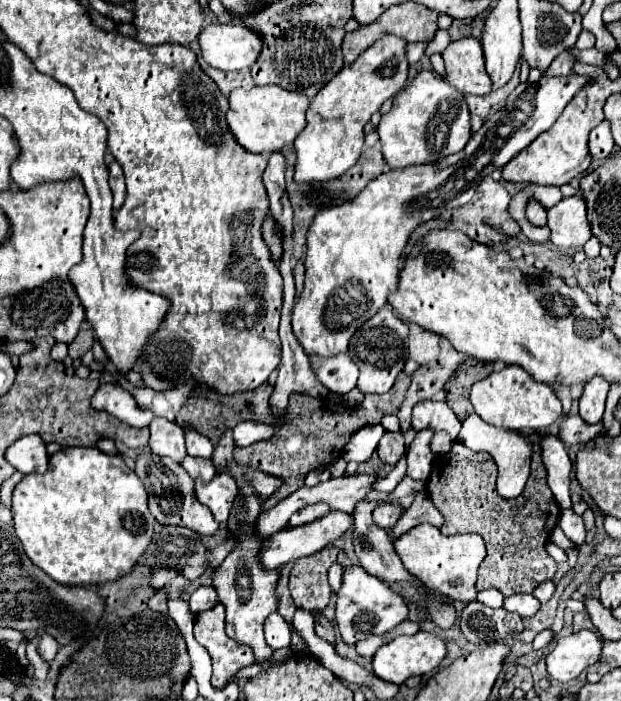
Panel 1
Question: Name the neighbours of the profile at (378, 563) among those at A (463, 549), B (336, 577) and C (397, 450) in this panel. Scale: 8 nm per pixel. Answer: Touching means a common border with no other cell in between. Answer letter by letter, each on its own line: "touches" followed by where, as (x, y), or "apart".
A: touches (404, 564)
B: apart
C: apart

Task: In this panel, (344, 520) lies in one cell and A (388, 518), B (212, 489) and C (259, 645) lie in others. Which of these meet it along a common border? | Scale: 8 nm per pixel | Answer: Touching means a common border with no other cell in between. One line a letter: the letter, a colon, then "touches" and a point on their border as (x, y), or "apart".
A: apart
B: apart
C: touches (262, 562)

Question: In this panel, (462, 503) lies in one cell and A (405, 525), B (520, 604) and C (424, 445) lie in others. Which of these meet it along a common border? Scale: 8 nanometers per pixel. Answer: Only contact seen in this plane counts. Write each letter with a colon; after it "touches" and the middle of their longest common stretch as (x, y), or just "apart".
A: touches (435, 507)
B: touches (518, 593)
C: touches (431, 469)

